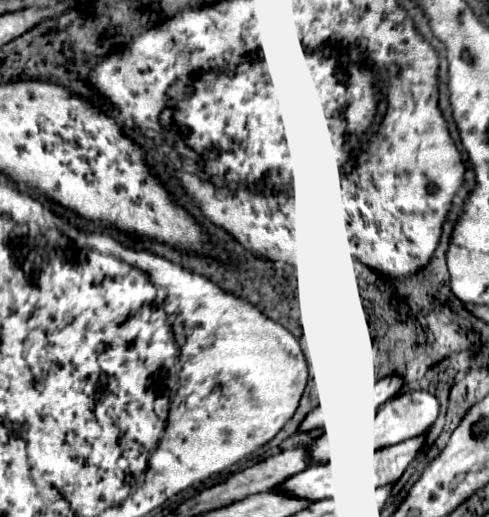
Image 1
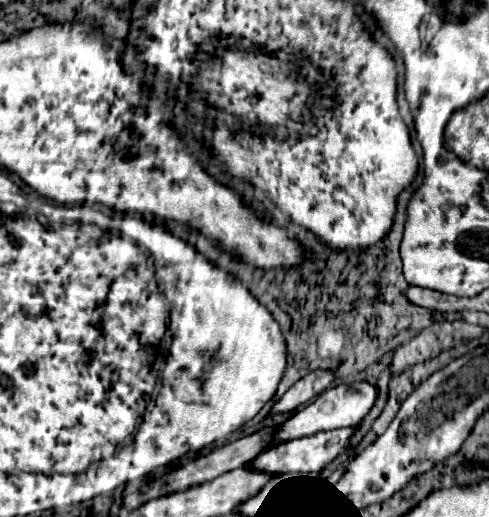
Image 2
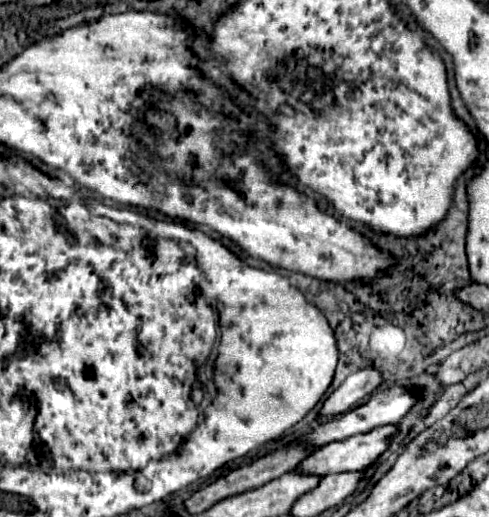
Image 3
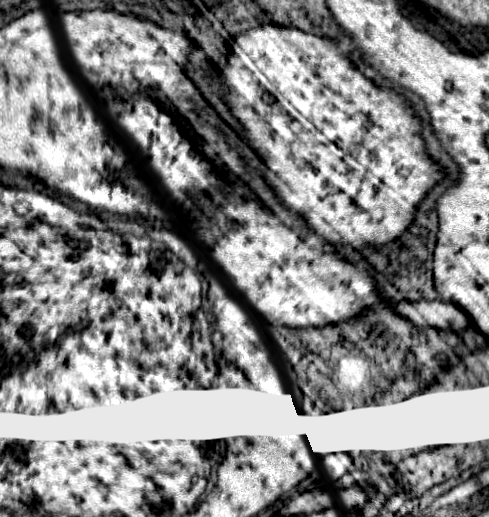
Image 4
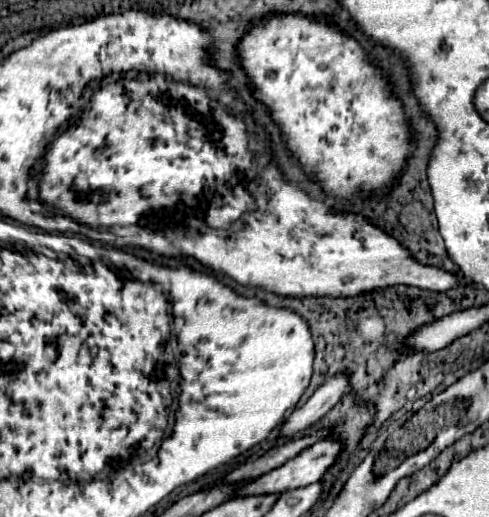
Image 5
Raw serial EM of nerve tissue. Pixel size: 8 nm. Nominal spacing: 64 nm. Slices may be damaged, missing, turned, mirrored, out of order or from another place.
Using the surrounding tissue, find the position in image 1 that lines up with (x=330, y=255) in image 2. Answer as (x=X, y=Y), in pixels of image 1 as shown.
(x=382, y=271)

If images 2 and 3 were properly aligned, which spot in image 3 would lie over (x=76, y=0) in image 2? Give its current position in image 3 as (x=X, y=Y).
(x=113, y=4)

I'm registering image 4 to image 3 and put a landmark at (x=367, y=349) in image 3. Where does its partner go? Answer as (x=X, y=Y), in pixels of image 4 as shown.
(x=331, y=383)

